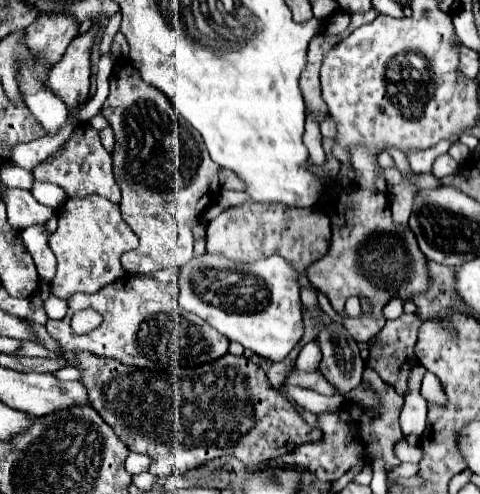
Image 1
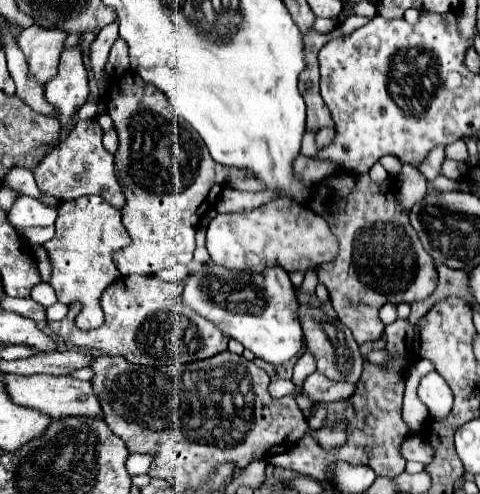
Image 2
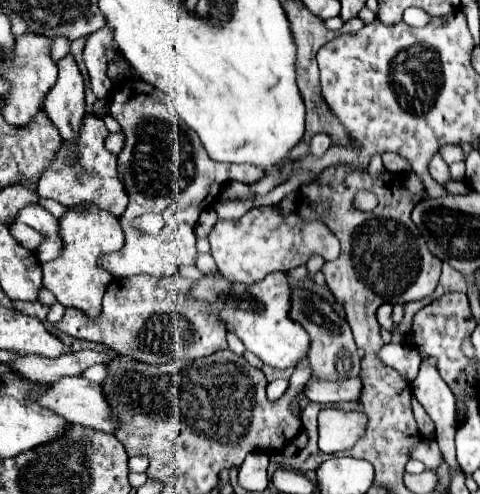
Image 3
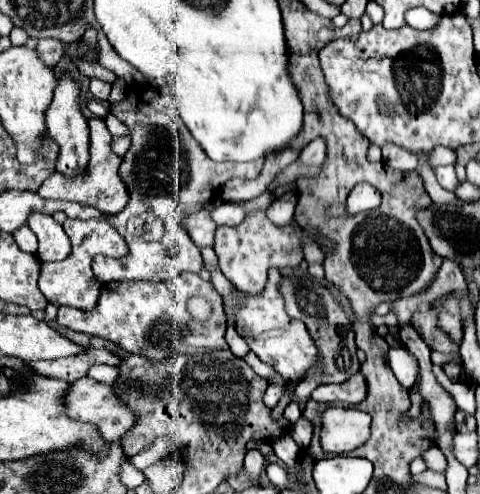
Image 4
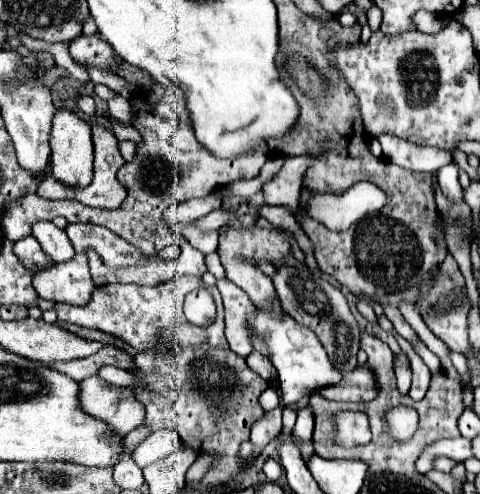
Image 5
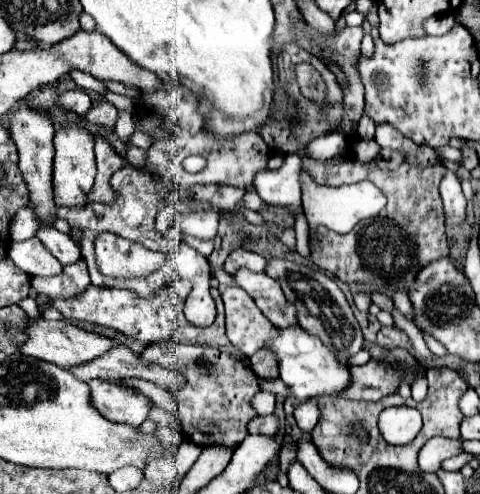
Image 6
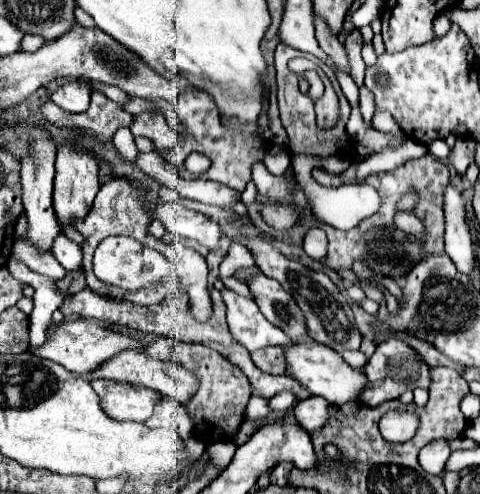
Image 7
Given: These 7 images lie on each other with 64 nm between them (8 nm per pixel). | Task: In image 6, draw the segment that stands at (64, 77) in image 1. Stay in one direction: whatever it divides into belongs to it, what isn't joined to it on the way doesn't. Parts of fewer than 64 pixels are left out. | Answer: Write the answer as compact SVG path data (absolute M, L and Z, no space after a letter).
M60 124L54 134L54 200L60 206L84 206L86 192L92 190L94 176L96 176L96 162L94 162L94 140L86 128L76 124Z

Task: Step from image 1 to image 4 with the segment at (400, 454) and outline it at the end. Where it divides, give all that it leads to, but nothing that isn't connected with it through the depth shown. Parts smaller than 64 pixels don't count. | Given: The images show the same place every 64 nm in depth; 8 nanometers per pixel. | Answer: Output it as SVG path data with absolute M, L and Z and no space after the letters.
M432 444L432 446L430 446L428 450L424 450L420 456L424 458L424 462L426 462L426 466L428 466L430 470L436 470L436 472L444 472L444 470L446 470L446 458L444 458L444 454L440 452L440 448L438 448L436 444Z

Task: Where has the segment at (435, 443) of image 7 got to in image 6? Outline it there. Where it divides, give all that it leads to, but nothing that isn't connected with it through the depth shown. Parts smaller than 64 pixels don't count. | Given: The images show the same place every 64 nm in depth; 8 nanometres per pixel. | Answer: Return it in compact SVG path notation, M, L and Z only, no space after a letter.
M432 438L424 444L418 456L418 464L422 472L436 472L440 470L442 460L462 454L462 440L448 440L448 438Z

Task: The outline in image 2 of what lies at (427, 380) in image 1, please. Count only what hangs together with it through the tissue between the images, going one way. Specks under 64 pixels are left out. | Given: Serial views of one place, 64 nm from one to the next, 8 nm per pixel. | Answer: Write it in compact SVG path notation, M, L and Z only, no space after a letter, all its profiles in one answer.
M430 372L420 380L418 396L432 416L446 416L452 410L452 392L436 372Z

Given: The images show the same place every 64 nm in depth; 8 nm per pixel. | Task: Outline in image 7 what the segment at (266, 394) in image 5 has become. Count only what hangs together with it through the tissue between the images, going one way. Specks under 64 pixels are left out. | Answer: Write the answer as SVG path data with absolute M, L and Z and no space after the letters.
M252 396L250 402L248 402L248 420L260 420L260 418L266 418L270 414L270 406L268 406L268 398L258 398L258 396Z

